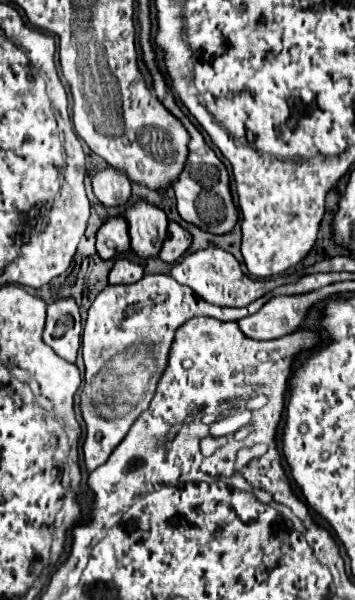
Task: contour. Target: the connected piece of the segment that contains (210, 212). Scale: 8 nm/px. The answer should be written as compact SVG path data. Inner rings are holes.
M172 93L172 103L168 103L170 111L184 123L184 127L188 129L192 141L190 141L190 155L188 155L188 165L184 169L184 173L180 173L180 179L176 181L174 193L176 193L176 209L180 213L180 217L196 227L200 227L202 231L214 233L214 235L226 235L234 229L236 221L238 221L238 211L232 199L232 191L230 191L230 177L228 171L224 167L224 163L218 159L218 155L206 145L202 133L192 125L192 121L180 111L180 107L174 101L174 93Z

